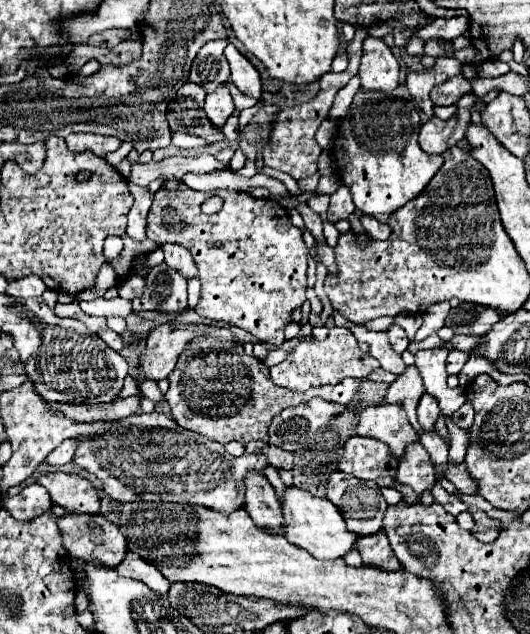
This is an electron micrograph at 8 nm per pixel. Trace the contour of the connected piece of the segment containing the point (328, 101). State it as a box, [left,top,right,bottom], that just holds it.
[264,26,368,180]

